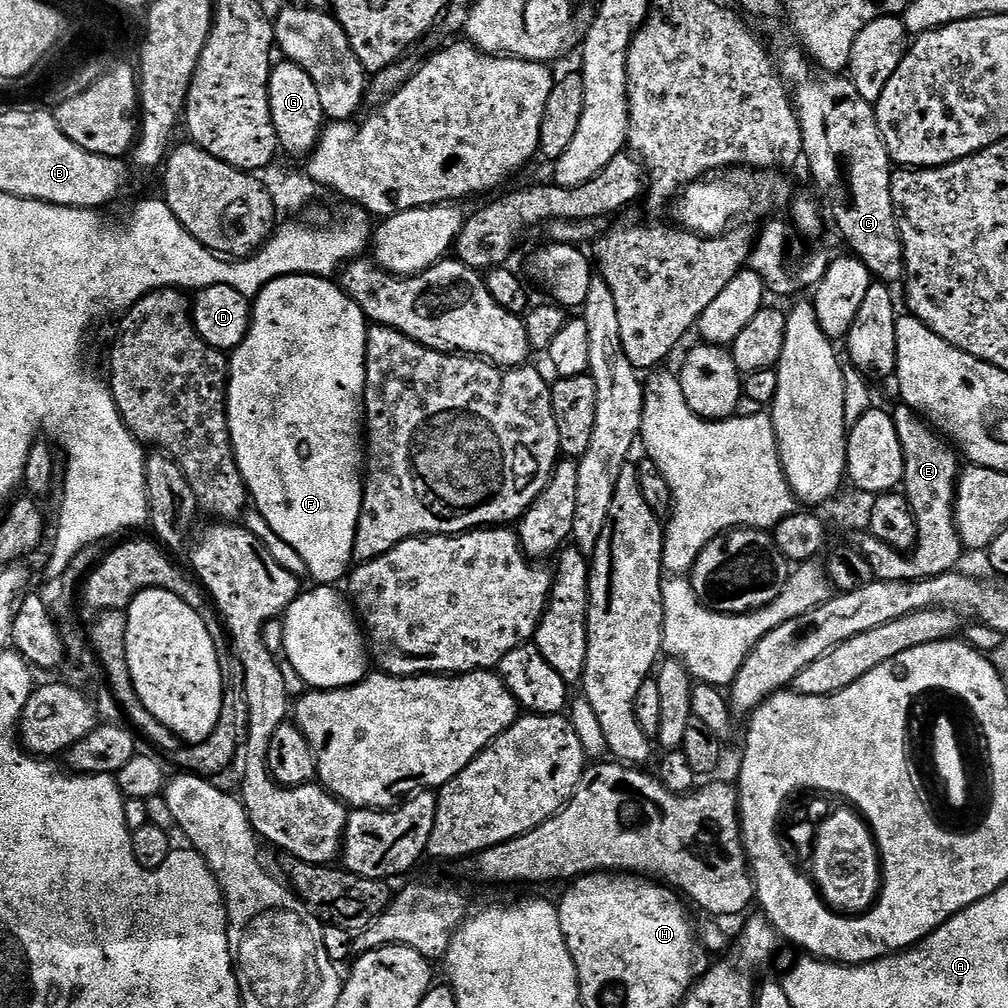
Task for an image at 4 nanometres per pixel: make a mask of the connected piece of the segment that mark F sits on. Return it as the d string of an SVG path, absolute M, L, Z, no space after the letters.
M287 276L286 278L278 278L274 282L270 282L254 298L254 303L252 304L252 325L244 341L230 354L230 363L228 366L228 399L226 403L228 405L228 438L232 441L232 453L236 459L236 465L242 474L244 485L248 487L248 495L254 508L256 504L255 511L266 520L268 526L270 526L284 542L290 544L290 546L298 552L301 556L305 571L309 571L313 578L320 584L332 584L340 579L340 581L343 581L353 561L354 534L357 530L358 518L362 510L362 498L364 497L364 482L362 479L362 413L364 412L364 387L366 386L366 366L364 365L364 359L366 358L366 338L368 337L369 327L369 321L365 320L360 307L348 297L344 289L340 287L335 279L322 276Z

